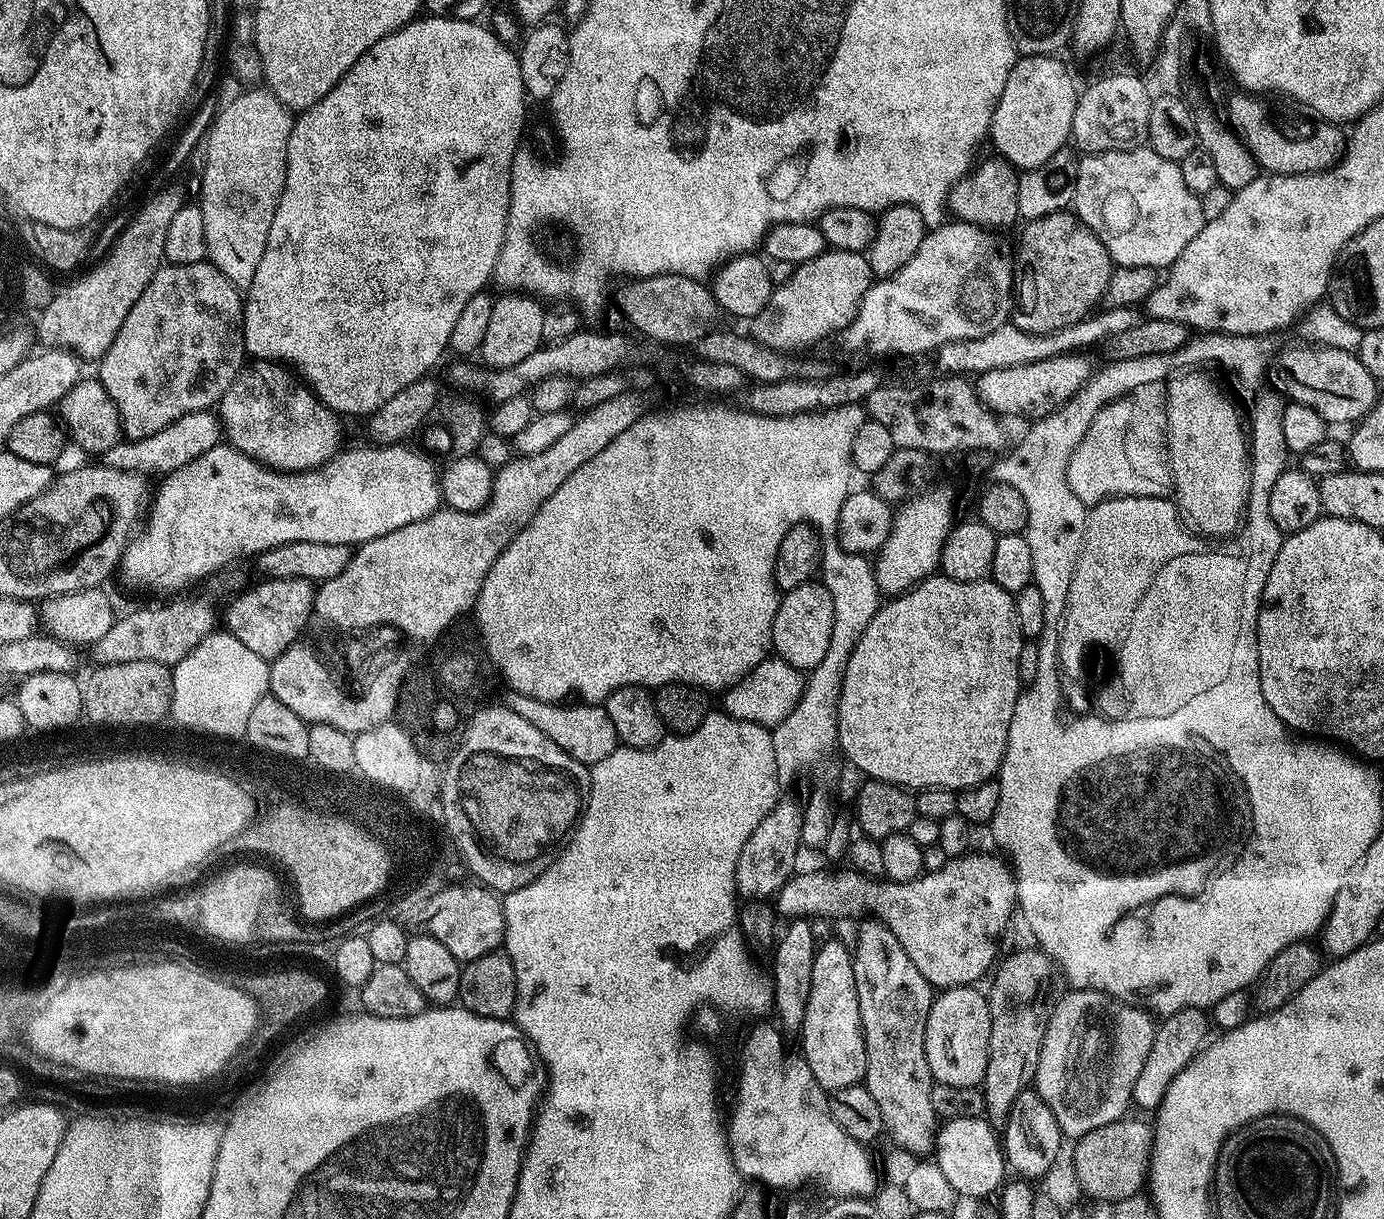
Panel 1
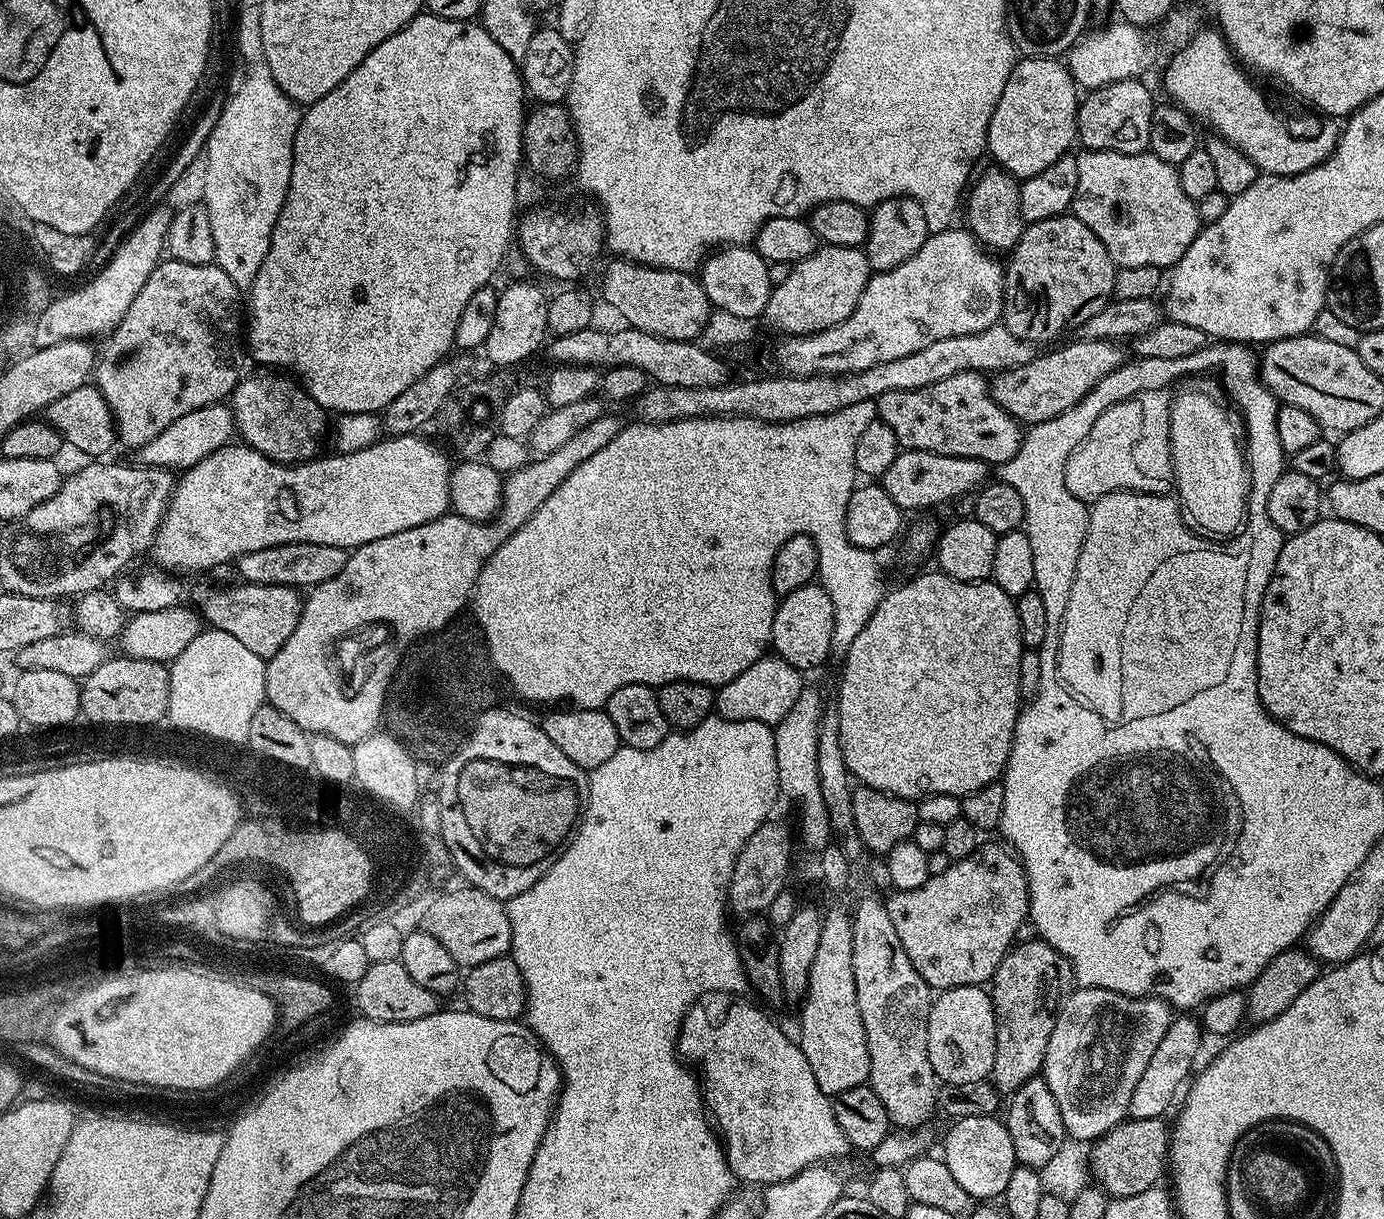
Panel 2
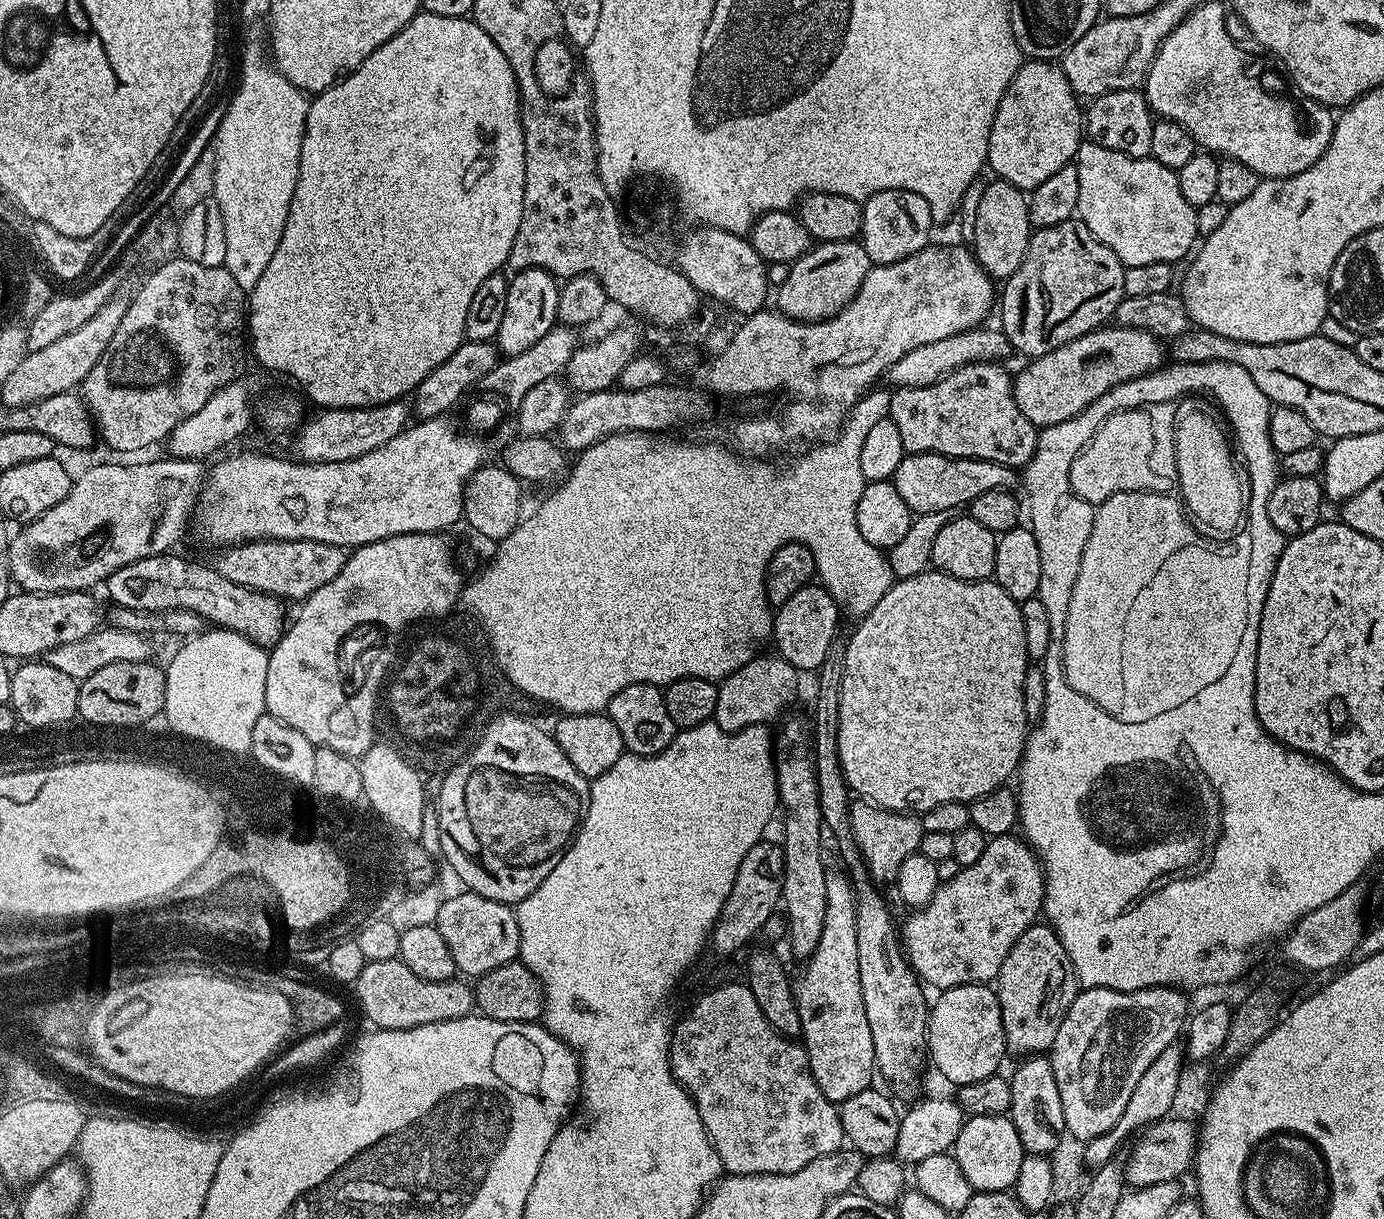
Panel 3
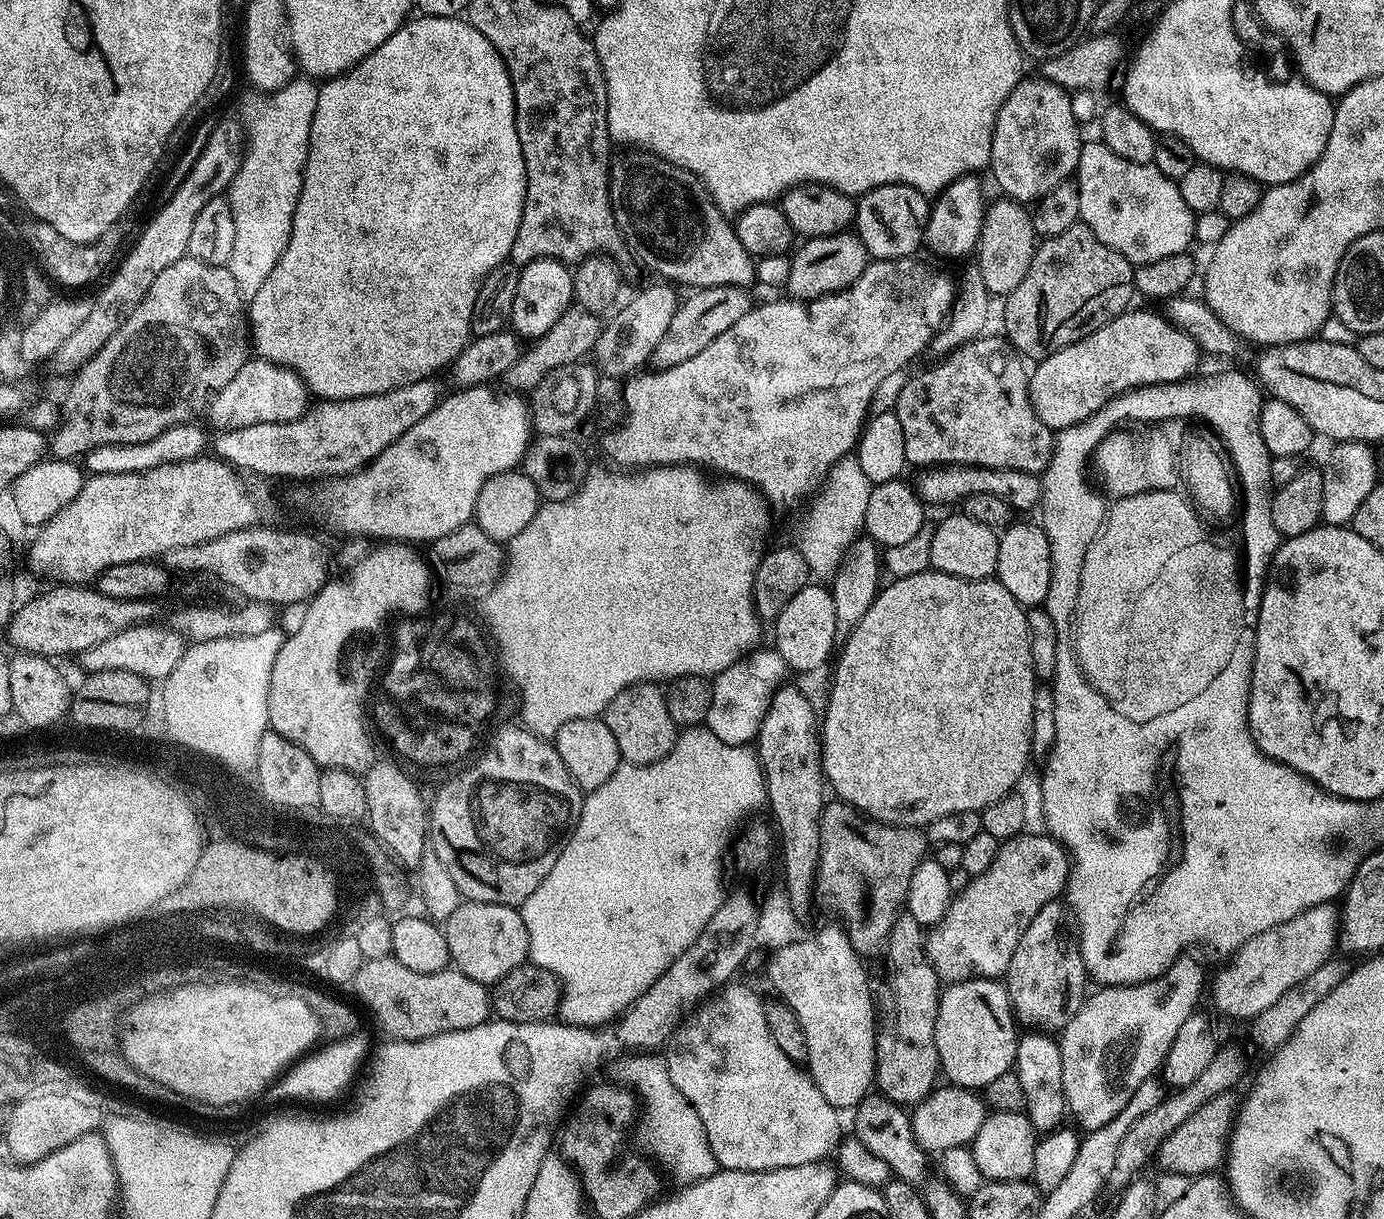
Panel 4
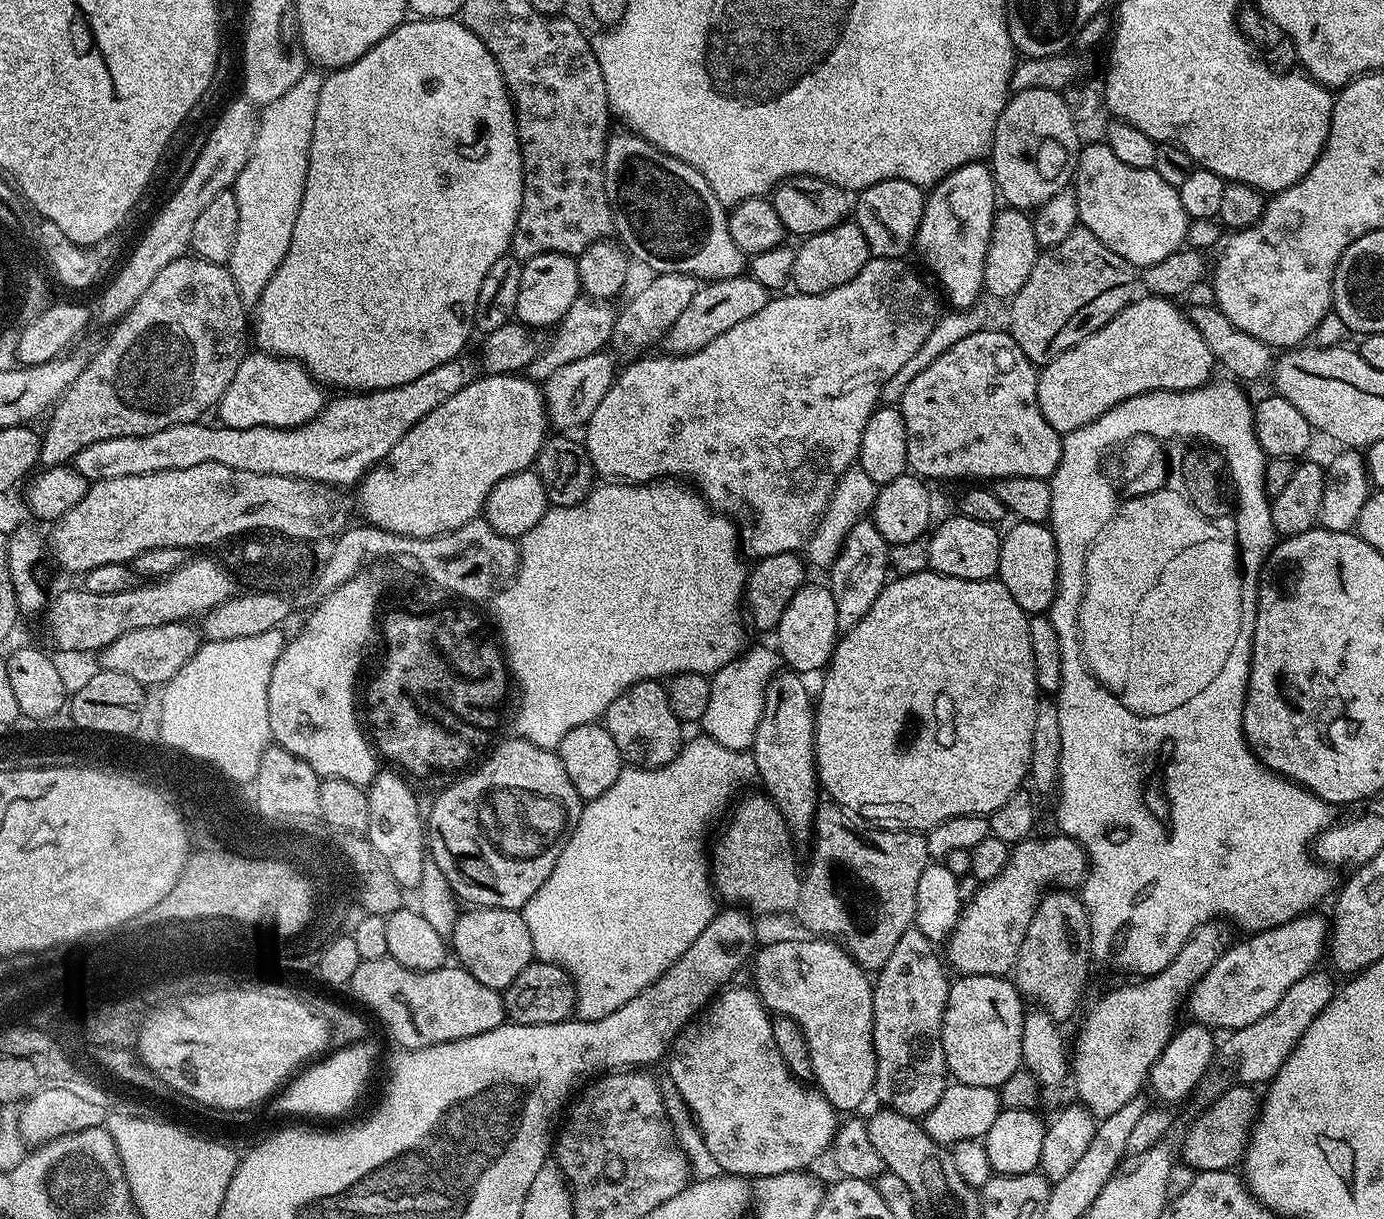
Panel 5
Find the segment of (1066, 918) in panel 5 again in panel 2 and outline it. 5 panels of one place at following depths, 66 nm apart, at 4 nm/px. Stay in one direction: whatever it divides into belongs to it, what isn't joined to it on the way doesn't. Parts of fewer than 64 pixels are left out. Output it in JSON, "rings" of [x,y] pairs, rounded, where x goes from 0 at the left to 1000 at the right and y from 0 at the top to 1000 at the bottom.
{"rings":[[[745,770],[728,779],[715,805],[715,816],[720,833],[720,857],[715,888],[725,901],[730,900],[754,877],[763,832],[776,807],[771,786],[756,772]]]}

